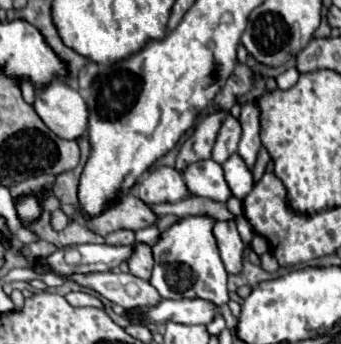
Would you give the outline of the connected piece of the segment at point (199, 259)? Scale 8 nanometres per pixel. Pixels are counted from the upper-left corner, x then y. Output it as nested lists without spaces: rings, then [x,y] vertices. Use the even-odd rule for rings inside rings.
[[[183,217],[181,223],[163,231],[157,245],[153,245],[155,267],[149,283],[163,299],[207,299],[215,305],[229,303],[227,271],[217,253],[211,217]]]

